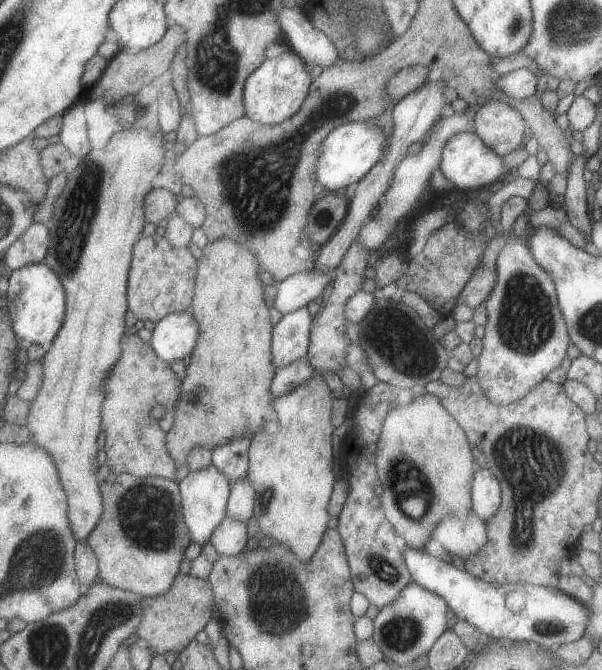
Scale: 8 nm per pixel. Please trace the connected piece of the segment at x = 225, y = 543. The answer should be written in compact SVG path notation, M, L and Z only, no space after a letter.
M228 514L213 534L212 541L221 555L232 557L248 548L248 530L247 522Z

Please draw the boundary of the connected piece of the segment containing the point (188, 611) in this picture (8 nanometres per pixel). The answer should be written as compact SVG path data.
M181 573L170 592L145 600L145 622L141 624L139 636L146 640L154 654L180 653L215 618L217 594L209 579Z

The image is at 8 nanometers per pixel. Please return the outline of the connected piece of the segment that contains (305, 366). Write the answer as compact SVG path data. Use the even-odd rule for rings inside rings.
M310 360L296 361L286 368L280 369L273 382L272 394L278 398L290 394L295 388L308 382L318 370Z

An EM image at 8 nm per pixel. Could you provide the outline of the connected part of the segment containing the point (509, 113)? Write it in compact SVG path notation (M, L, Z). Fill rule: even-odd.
M494 99L486 101L476 113L475 132L495 153L505 156L520 149L522 137L528 128L518 109L512 108L506 101Z

